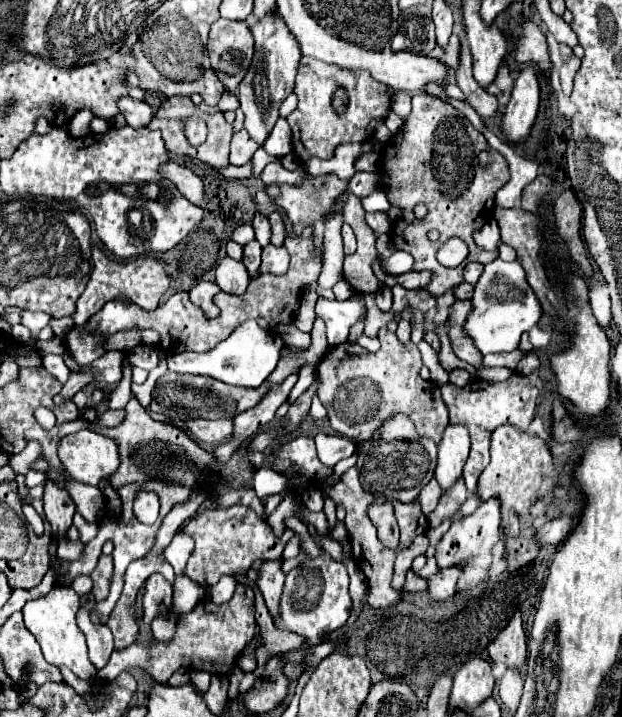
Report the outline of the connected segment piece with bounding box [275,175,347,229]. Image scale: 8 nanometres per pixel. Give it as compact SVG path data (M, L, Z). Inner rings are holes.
M321 175L303 185L281 185L281 195L275 203L287 213L289 221L299 227L313 227L319 217L327 217L335 199L347 189L347 183L337 175Z

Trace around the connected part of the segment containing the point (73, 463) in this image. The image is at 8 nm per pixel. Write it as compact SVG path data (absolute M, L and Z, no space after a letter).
M91 429L63 437L59 459L75 481L89 485L99 485L99 481L109 479L121 465L117 441Z

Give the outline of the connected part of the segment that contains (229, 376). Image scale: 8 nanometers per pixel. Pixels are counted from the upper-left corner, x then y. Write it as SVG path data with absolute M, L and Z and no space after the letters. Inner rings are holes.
M239 325L215 349L205 351L205 353L185 351L185 353L179 353L179 355L169 355L167 363L169 363L169 369L175 371L175 373L207 375L207 377L219 379L219 381L229 383L229 385L239 385L239 387L251 387L251 389L255 389L277 367L281 347L283 347L283 341L281 341L281 337L277 333L261 329L259 325Z

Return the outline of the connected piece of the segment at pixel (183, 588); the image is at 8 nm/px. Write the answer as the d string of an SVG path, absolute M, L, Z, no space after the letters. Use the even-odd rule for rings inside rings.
M187 575L177 577L175 585L173 585L173 615L179 619L185 613L191 613L193 607L197 603L201 603L201 599L205 597L205 589L199 587L197 583L191 583L191 579L187 579Z

